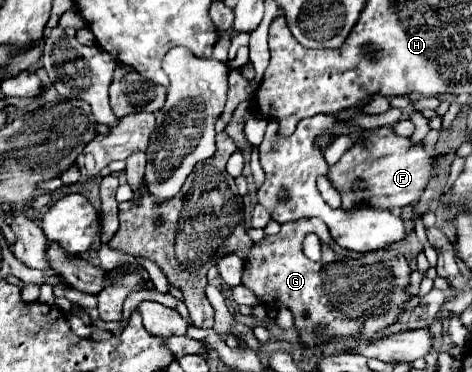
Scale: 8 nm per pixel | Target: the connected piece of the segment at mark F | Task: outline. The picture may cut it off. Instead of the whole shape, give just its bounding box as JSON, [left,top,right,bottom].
[329,126,437,208]

